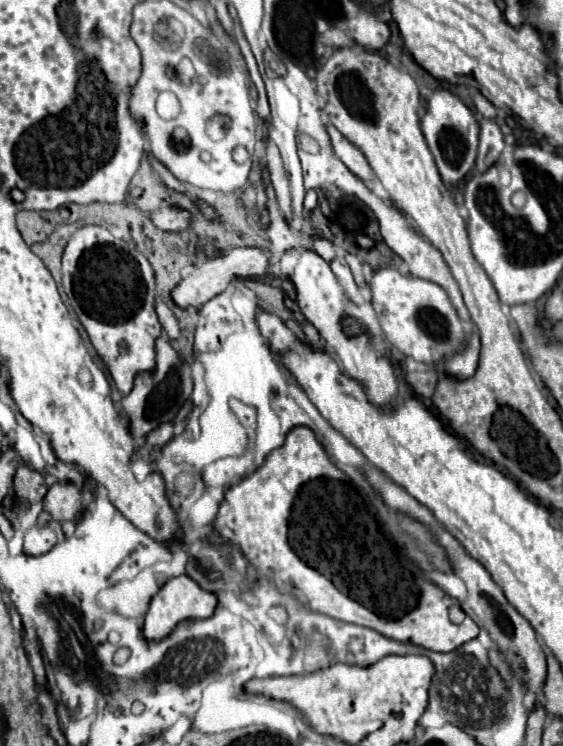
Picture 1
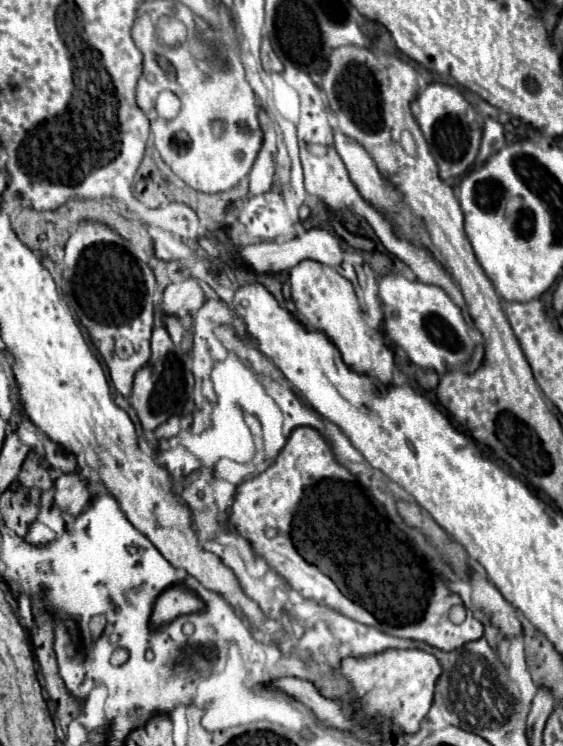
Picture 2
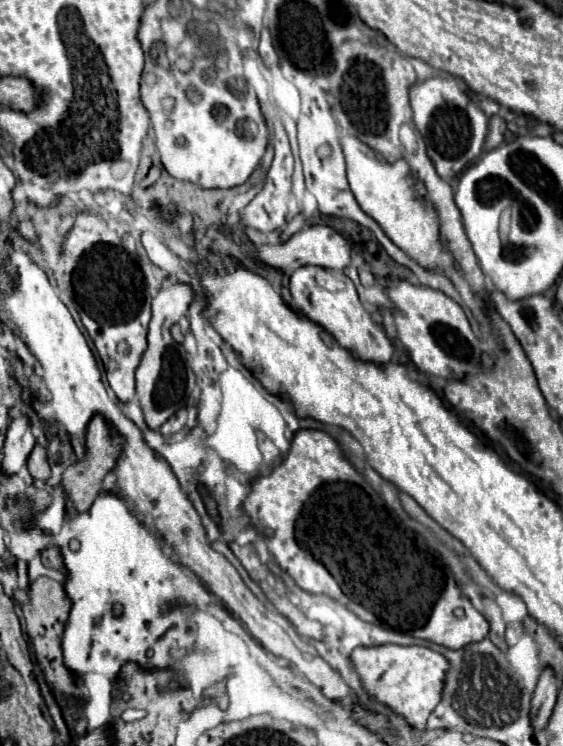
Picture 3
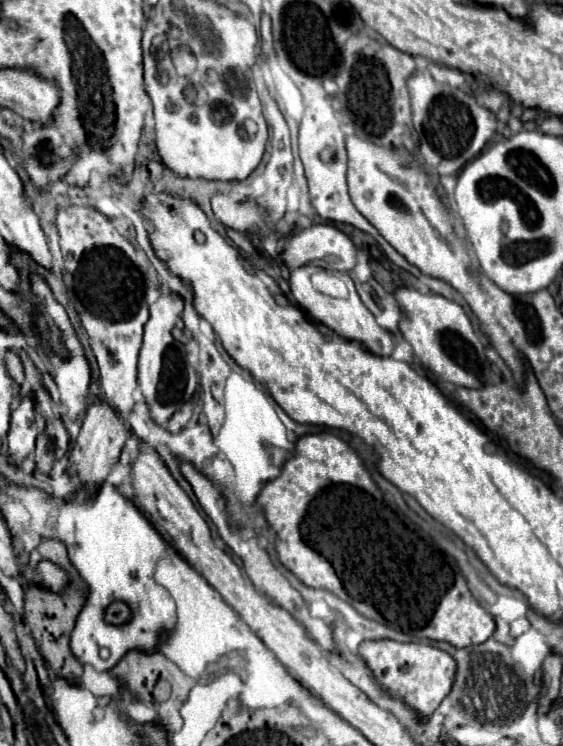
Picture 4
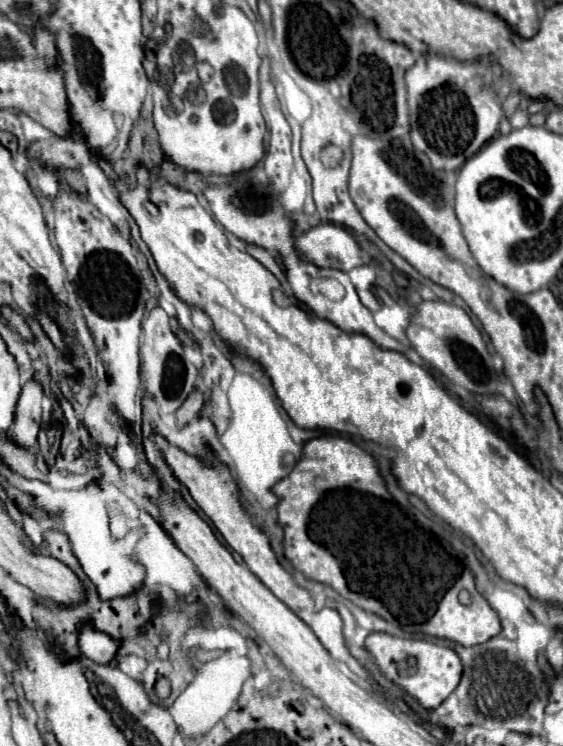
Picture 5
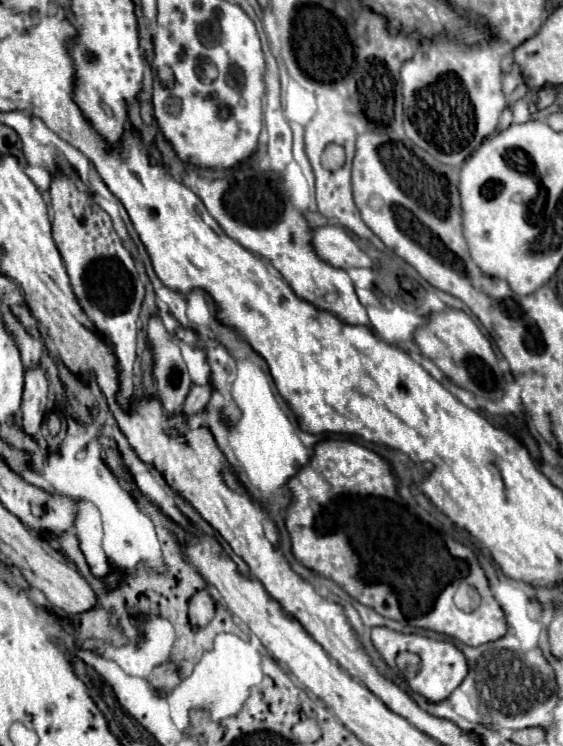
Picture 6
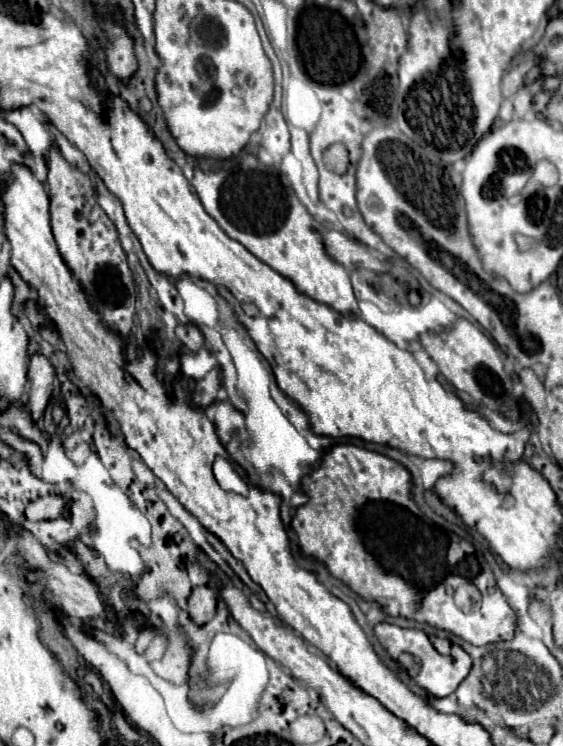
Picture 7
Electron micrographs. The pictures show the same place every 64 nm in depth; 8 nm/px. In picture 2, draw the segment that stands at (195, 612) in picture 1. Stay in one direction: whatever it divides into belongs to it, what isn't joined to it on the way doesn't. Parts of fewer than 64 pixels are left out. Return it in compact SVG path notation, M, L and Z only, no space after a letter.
M176 584L158 596L152 612L152 626L162 626L180 614L200 612L202 608L204 604L196 594L188 592L182 584Z

